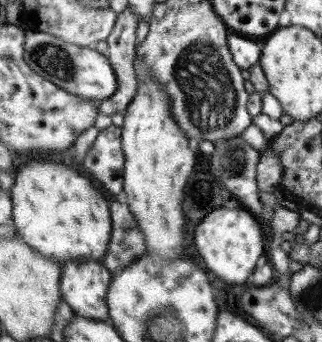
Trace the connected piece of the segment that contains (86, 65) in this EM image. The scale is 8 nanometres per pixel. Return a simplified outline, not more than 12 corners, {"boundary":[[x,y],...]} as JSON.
{"boundary":[[26,31],[37,74],[102,103],[120,84],[111,60],[46,32]]}

